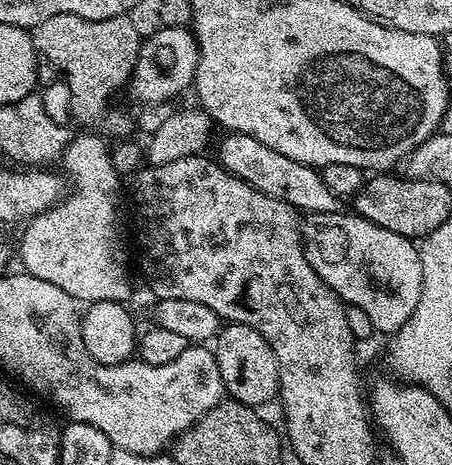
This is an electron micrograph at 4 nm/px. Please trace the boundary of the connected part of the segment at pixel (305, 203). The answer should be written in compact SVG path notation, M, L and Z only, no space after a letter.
M236 131L226 134L218 144L216 159L233 176L248 182L248 186L260 190L260 194L268 194L268 198L276 198L285 204L291 204L299 213L343 211L343 201L336 194L332 194L328 186L324 186L319 169L310 168L300 162L292 162L292 158L284 158L284 154L264 146L264 142L256 142L256 138L248 134Z

